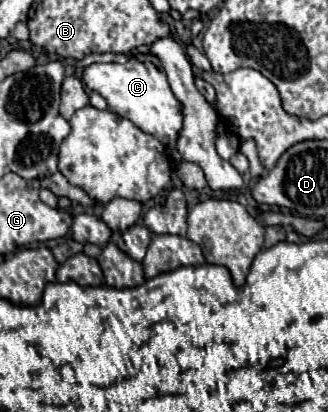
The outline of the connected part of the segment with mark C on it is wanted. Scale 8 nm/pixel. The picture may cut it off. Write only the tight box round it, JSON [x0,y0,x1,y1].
[83,54,183,148]

